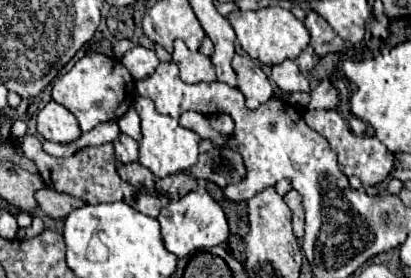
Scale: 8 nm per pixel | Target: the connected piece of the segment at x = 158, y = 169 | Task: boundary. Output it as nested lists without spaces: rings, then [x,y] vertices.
[[[136,97],[134,107],[142,119],[142,141],[140,141],[140,163],[148,167],[156,177],[168,177],[172,173],[188,171],[196,159],[198,159],[198,143],[200,137],[190,131],[180,127],[180,123],[168,115],[162,115],[156,111],[152,101],[148,97]]]

